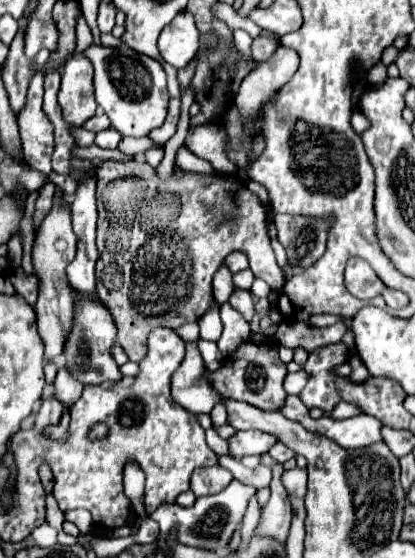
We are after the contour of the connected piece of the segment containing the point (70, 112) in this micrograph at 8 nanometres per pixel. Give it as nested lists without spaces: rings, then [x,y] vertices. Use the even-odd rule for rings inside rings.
[[[74,56],[66,62],[58,92],[58,104],[62,108],[64,120],[72,126],[82,126],[96,112],[92,78],[94,68],[86,56]]]

